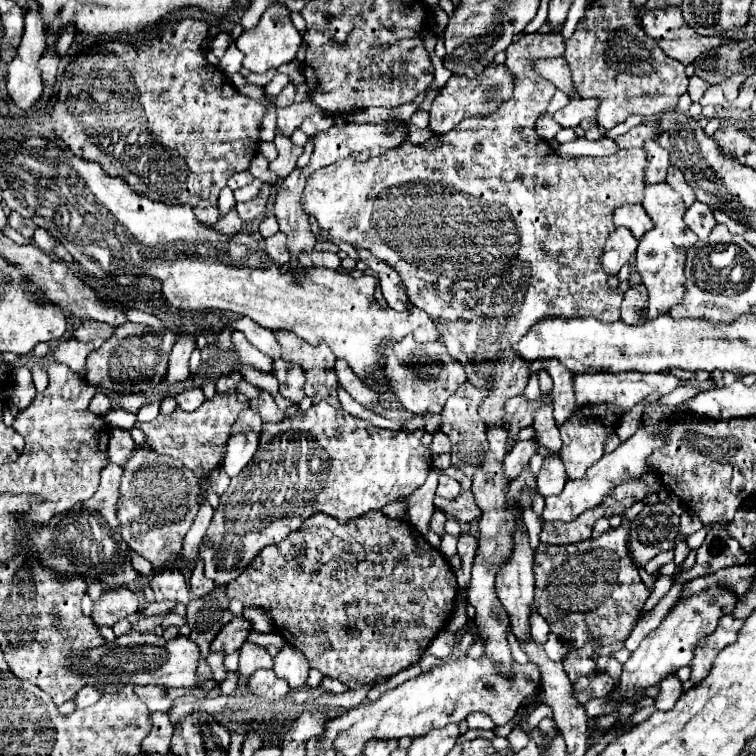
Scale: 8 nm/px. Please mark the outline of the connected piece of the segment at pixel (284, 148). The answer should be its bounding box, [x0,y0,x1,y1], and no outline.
[270,136,302,180]

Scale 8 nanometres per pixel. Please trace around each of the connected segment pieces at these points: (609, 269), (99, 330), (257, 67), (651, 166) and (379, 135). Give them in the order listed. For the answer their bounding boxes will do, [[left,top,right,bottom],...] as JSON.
[[602,228,638,274],[72,320,114,344],[236,4,302,74],[644,140,670,184],[306,122,406,174]]

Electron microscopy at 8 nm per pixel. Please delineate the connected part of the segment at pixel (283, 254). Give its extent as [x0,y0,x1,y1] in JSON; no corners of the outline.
[266,232,290,266]

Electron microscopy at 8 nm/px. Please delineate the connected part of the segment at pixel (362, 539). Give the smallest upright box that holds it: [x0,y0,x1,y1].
[226,510,456,690]

